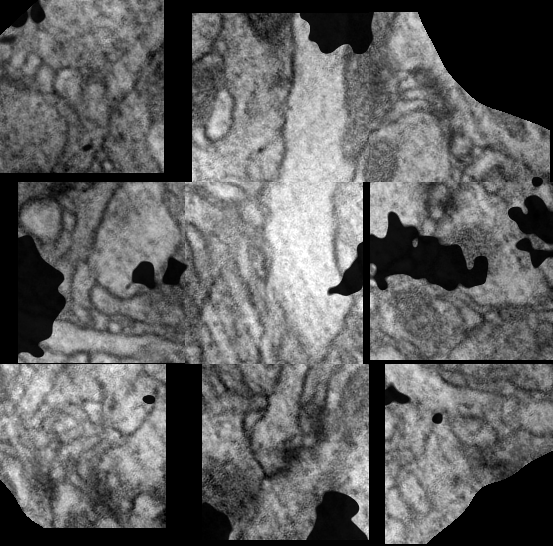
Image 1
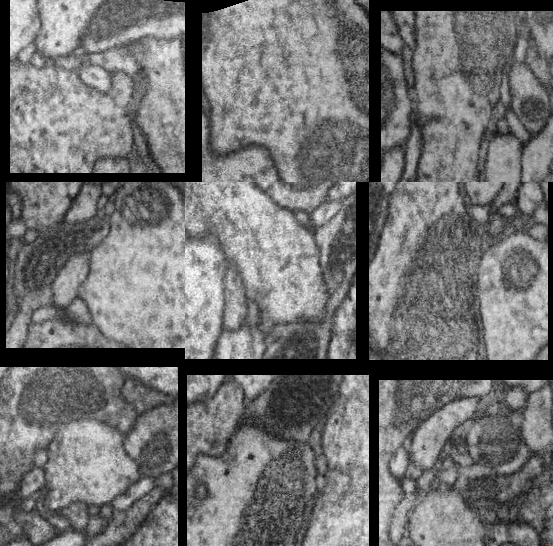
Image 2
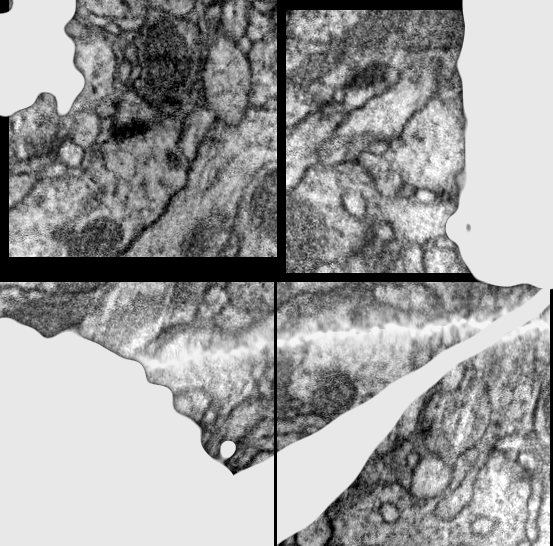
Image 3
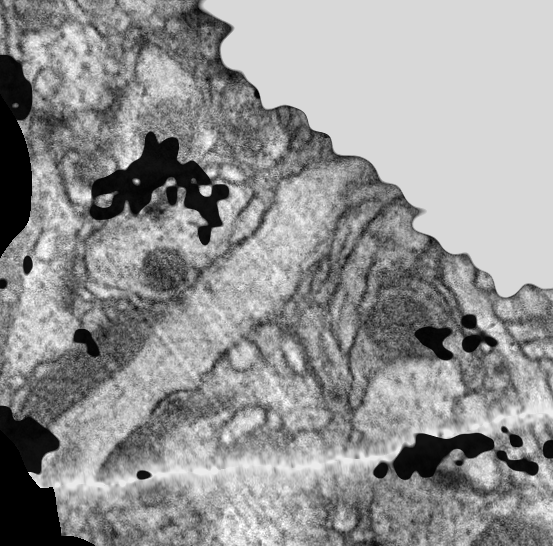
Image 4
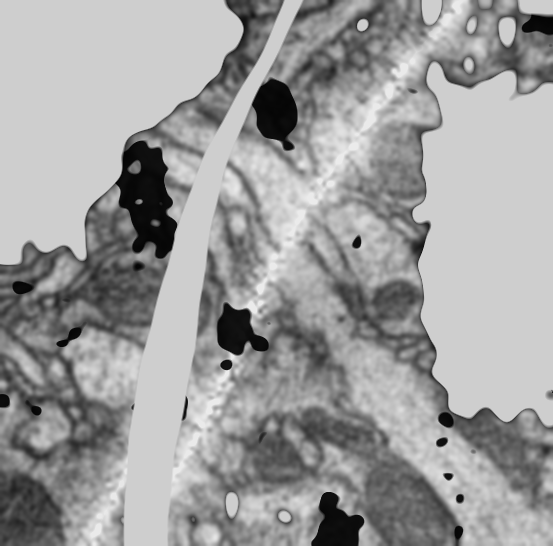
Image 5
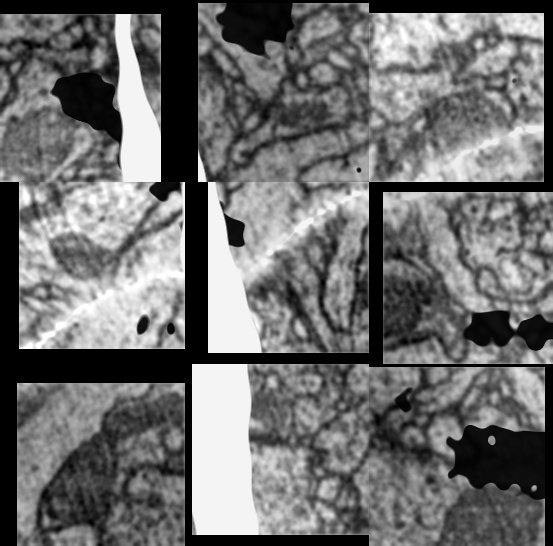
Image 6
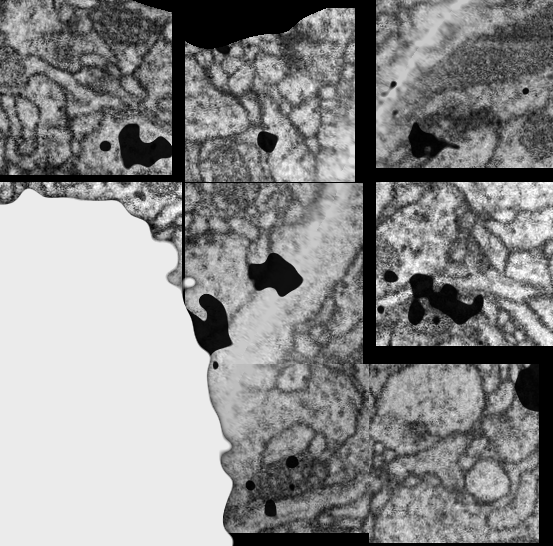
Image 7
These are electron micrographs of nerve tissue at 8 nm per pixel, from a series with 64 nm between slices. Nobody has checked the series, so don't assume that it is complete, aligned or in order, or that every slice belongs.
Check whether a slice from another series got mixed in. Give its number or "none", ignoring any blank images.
2

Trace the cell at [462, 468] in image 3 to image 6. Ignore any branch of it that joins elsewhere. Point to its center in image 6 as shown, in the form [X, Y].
[481, 528]

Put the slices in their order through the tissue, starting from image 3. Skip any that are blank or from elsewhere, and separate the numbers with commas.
3, 7, 1, 4, 6, 5

